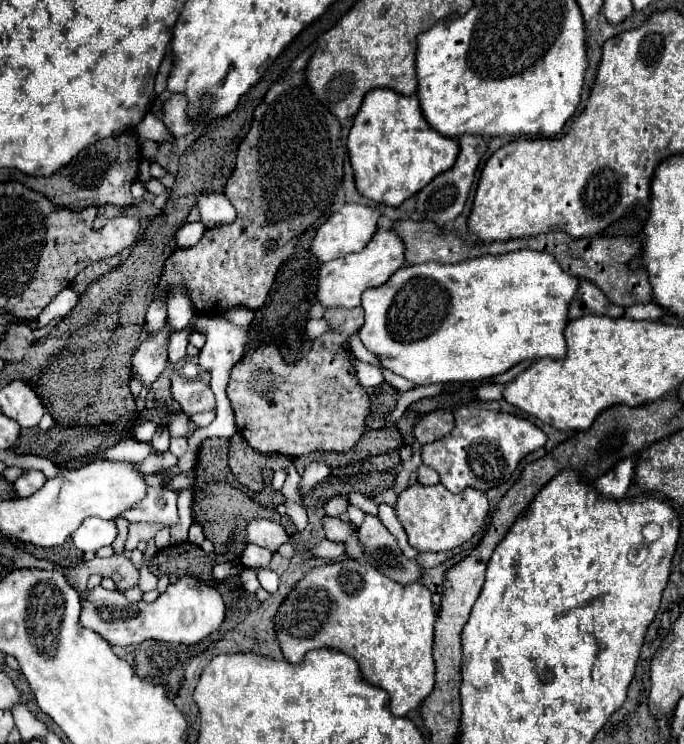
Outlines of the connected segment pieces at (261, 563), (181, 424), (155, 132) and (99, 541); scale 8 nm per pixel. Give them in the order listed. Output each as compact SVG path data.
M249 544L249 546L245 548L245 552L243 552L241 562L243 562L243 566L249 566L249 568L265 568L265 566L269 566L271 556L273 556L271 550L259 548L259 546L255 546L255 544Z
M187 414L175 416L173 422L169 424L169 434L171 434L173 438L177 438L177 436L187 436L187 434L189 434L189 416L187 416Z
M147 114L139 124L137 124L137 134L141 140L153 140L153 142L161 142L165 138L169 138L169 130L163 126L163 122L159 118L155 118L153 114Z
M87 518L73 532L73 542L81 552L97 552L103 546L111 546L117 536L117 526L113 520Z

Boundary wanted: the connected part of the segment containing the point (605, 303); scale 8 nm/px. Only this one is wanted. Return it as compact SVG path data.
M579 280L579 290L569 304L569 320L587 314L603 314L603 316L619 318L623 316L623 308L611 304L607 296L603 296L603 292L589 280Z

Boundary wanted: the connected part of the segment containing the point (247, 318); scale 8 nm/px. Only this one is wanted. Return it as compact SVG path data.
M231 308L229 312L223 314L223 318L231 320L231 322L237 324L237 326L243 326L243 324L249 324L249 322L253 320L253 312L249 312L249 310L245 310L245 308Z

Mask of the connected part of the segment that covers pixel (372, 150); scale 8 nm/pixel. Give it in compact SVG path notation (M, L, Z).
M375 88L375 92L367 92L363 108L355 116L347 148L359 194L375 202L399 206L423 190L437 174L453 166L459 142L457 138L441 136L427 124L417 94L395 96L391 88Z

